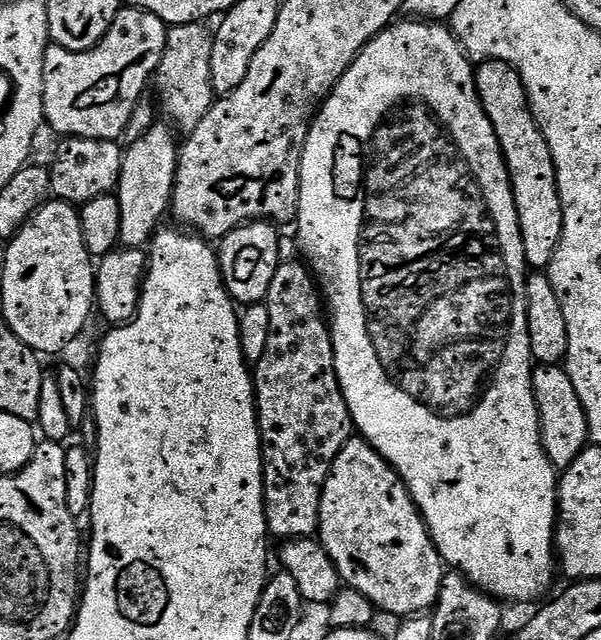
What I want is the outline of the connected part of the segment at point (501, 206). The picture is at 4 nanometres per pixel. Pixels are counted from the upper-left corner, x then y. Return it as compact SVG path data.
M406 18L403 21L403 24L395 23L393 26L384 29L379 36L374 36L362 47L353 64L335 84L333 92L326 97L318 115L315 116L314 122L310 126L310 133L302 151L300 202L298 203L298 219L296 221L298 244L302 247L303 254L306 255L304 257L305 263L310 271L314 273L320 285L321 295L328 301L329 311L330 308L334 311L332 335L334 337L336 374L350 416L354 419L357 435L361 439L367 440L392 465L399 478L406 483L410 497L414 499L418 513L424 518L426 528L430 532L431 538L434 539L434 546L439 555L442 556L443 565L449 566L453 571L465 577L477 591L499 602L515 600L516 603L522 604L525 600L539 599L538 601L541 601L543 599L541 596L549 590L550 583L554 580L554 568L556 572L556 521L558 518L558 481L560 476L554 464L548 458L548 454L542 449L542 427L538 421L538 407L532 390L532 378L534 377L536 364L530 355L528 318L526 317L528 265L524 254L524 242L520 234L520 222L518 221L518 211L514 201L514 191L510 185L510 171L506 168L506 160L502 156L502 147L496 138L492 122L486 117L482 99L478 96L478 84L474 80L475 65L472 63L466 49L458 43L457 36L442 22L423 22L418 18Z

